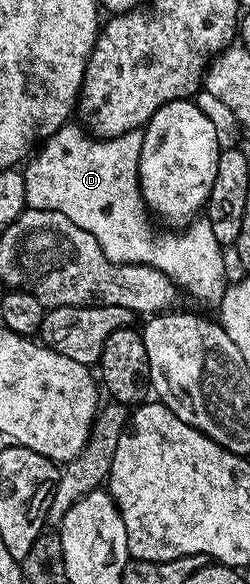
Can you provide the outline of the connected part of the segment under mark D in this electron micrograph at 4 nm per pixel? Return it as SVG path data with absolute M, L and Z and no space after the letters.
M73 124L59 127L28 158L23 169L26 206L55 209L67 215L75 227L83 227L83 231L93 236L111 263L150 265L167 274L182 290L189 289L195 300L212 307L221 304L227 286L223 246L211 232L211 223L197 219L180 231L156 233L153 230L154 218L141 194L141 133L134 131L98 139L80 124Z

